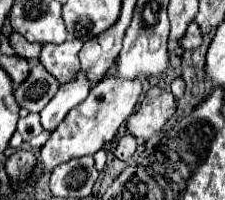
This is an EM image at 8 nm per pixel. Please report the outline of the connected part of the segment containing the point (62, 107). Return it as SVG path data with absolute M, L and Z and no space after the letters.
M78 72L78 76L72 82L60 86L56 96L40 112L40 122L42 122L44 130L56 130L56 126L64 120L64 116L74 106L84 102L84 98L88 96L90 88L92 86L88 86L88 82L84 82L84 74L82 72Z

